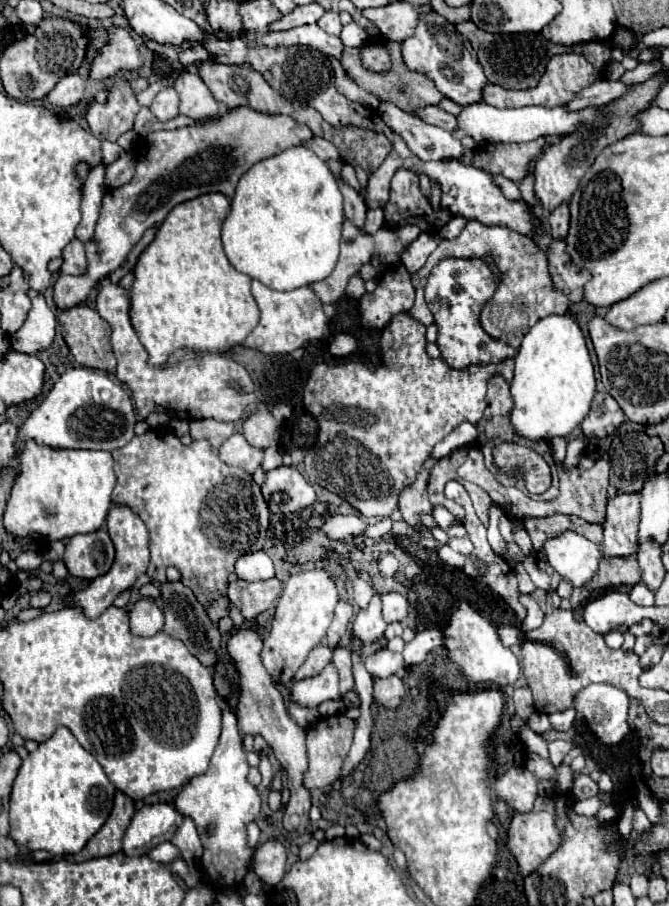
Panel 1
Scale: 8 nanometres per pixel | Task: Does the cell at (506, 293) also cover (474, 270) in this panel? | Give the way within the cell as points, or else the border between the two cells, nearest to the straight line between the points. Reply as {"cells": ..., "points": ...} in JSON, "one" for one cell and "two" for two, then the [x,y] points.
{"cells":"two","points":[[498,284],[497,292],[495,293],[495,295],[493,295],[492,299],[489,299],[489,301],[485,303],[485,306],[481,311],[482,325]]}

